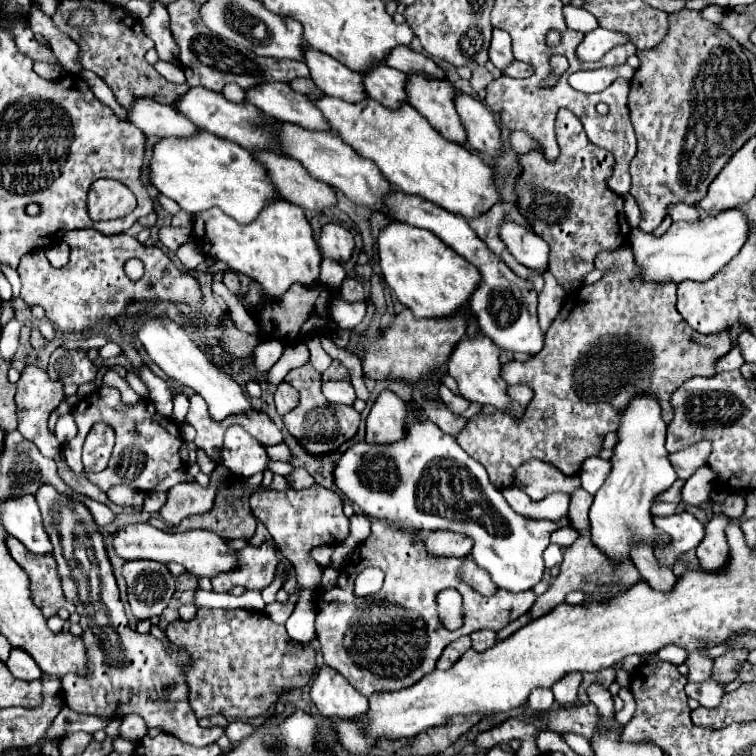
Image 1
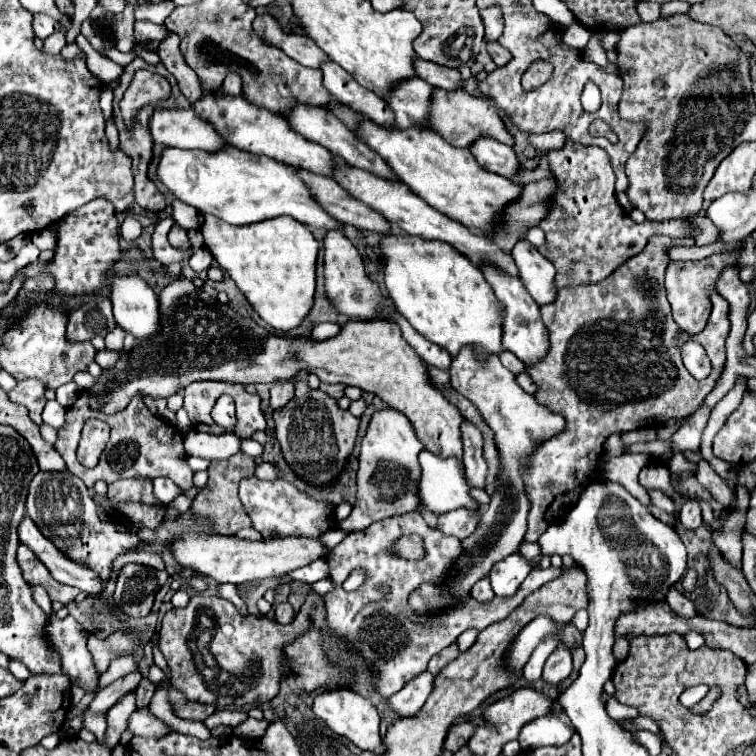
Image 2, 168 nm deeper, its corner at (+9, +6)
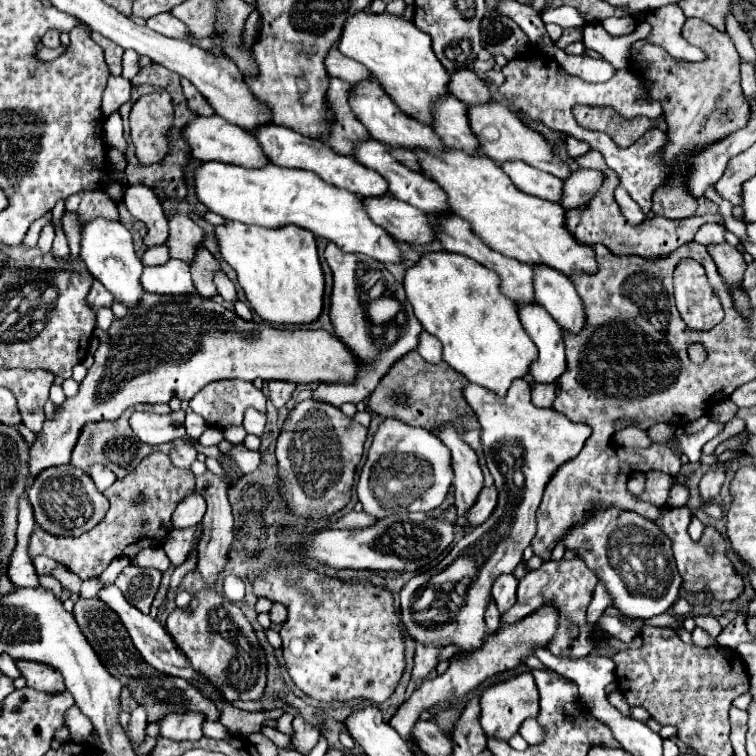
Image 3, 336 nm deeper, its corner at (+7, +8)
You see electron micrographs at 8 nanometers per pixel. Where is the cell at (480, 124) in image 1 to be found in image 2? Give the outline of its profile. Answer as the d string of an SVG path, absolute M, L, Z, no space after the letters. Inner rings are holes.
M482 136L472 142L470 152L478 160L478 164L490 172L496 172L500 176L512 176L518 170L518 160L514 150L508 144L498 142L496 138Z

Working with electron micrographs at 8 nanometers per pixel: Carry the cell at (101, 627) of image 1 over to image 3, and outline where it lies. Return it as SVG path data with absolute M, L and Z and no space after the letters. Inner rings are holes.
M60 466L60 468L48 468L48 472L42 472L34 484L28 488L28 498L34 508L36 522L50 534L56 536L80 536L86 530L94 528L108 512L110 502L108 498L98 492L92 478L84 474L84 470L76 466Z

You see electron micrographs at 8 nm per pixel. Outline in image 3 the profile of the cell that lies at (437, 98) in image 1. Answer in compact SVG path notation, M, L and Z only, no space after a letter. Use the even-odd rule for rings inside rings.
M488 102L488 104L480 104L480 106L472 106L470 108L470 128L472 132L480 138L480 146L482 146L482 152L492 158L494 162L500 160L498 164L502 162L508 162L508 160L520 160L520 162L526 162L530 164L532 168L538 168L542 172L550 172L554 176L558 176L560 180L566 180L572 170L568 164L564 164L552 150L552 144L540 134L536 132L534 128L526 126L512 110L508 110L506 106L498 104L498 102Z

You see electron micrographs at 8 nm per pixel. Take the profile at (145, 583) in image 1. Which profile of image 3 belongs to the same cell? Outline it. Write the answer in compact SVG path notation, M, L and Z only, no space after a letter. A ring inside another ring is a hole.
M126 566L118 580L116 586L124 592L126 600L136 606L140 612L148 614L150 612L150 604L154 600L154 594L160 586L162 580L162 572L156 568L140 568L140 566Z

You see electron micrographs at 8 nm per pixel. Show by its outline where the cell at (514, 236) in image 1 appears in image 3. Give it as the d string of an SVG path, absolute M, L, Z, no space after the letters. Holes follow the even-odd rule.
M540 266L534 268L534 290L538 304L546 308L546 312L560 324L560 328L572 334L582 332L586 312L570 278L564 278L552 268Z

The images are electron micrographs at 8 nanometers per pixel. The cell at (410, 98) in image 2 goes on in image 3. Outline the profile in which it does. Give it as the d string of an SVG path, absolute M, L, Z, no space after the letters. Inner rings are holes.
M444 96L434 104L432 128L448 148L456 148L466 154L480 152L480 140L474 136L468 122L468 106L456 96Z

